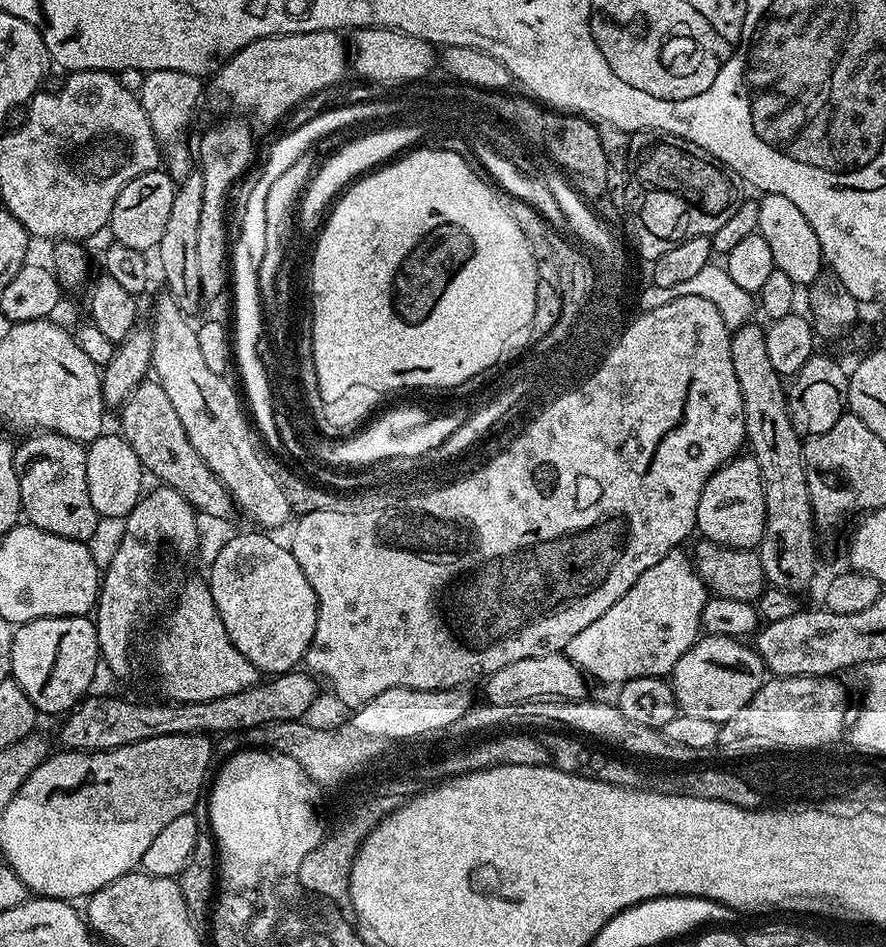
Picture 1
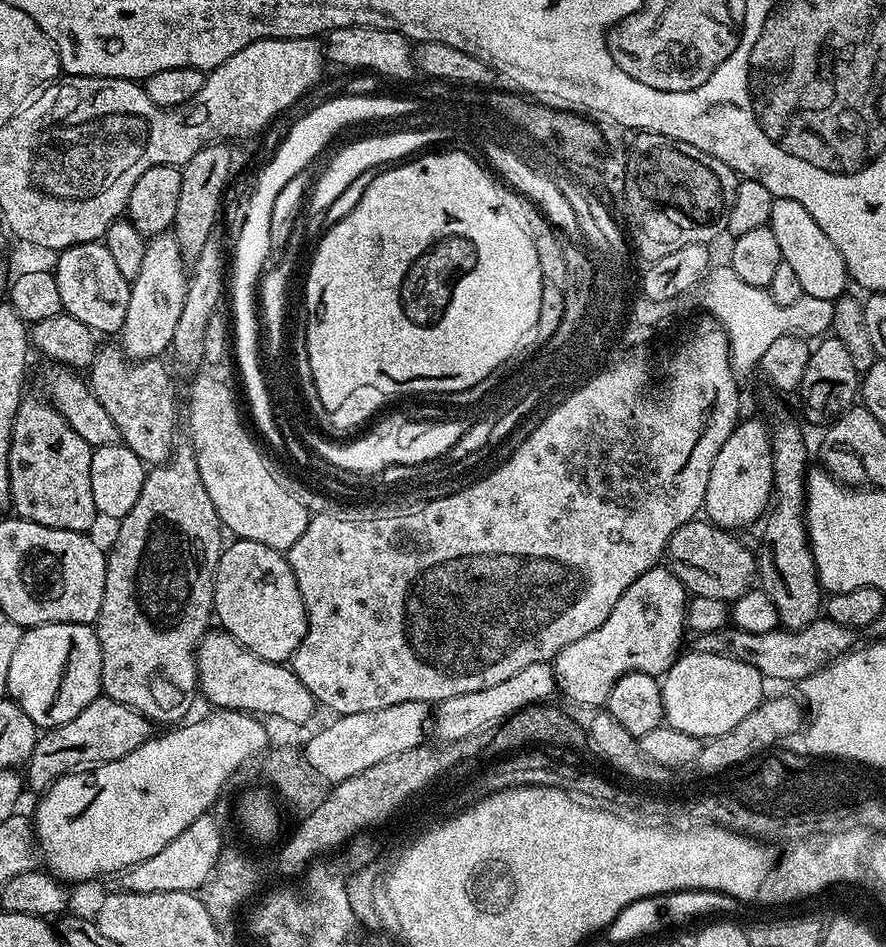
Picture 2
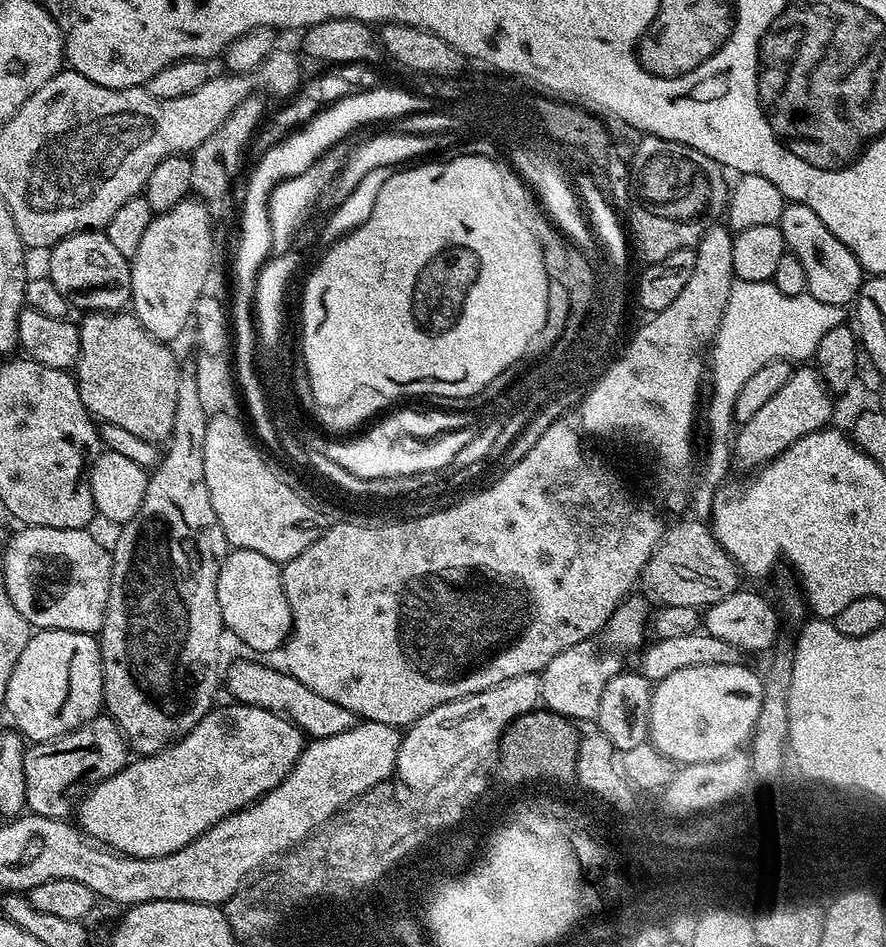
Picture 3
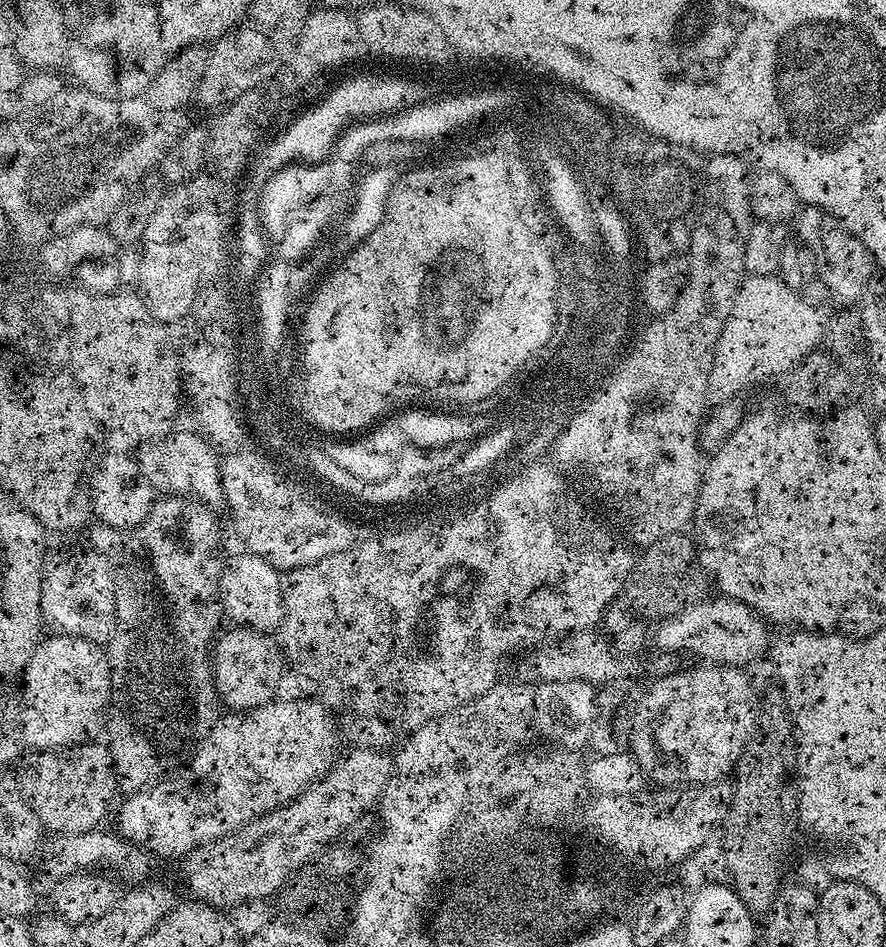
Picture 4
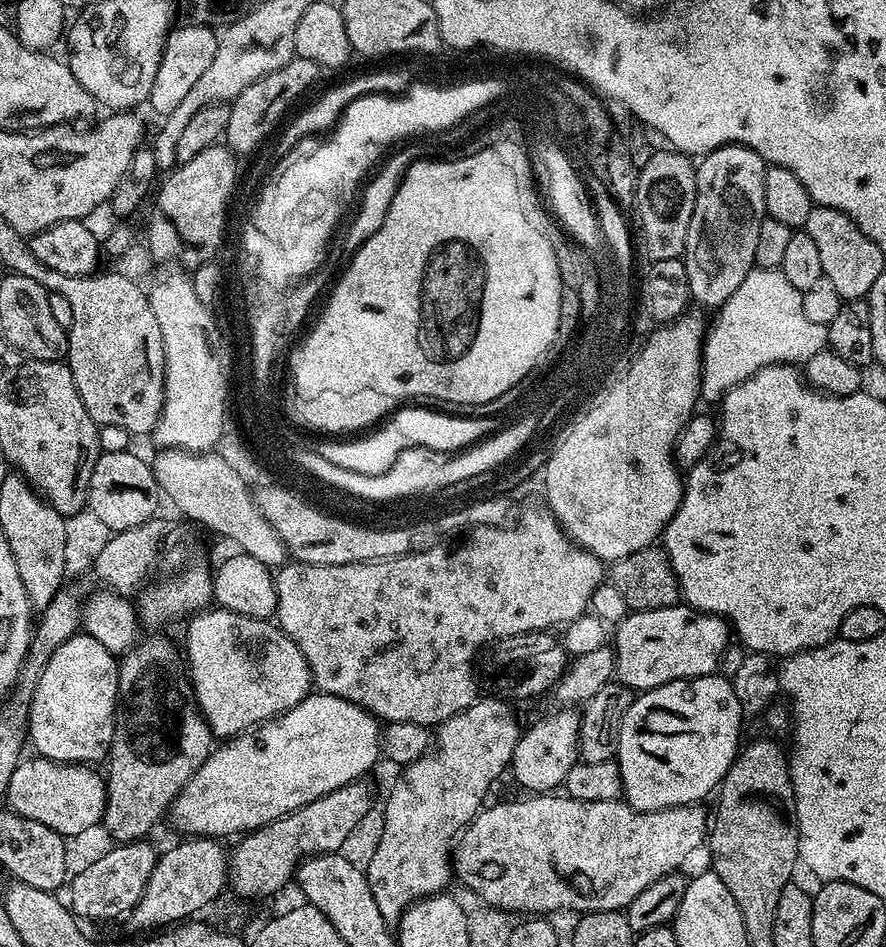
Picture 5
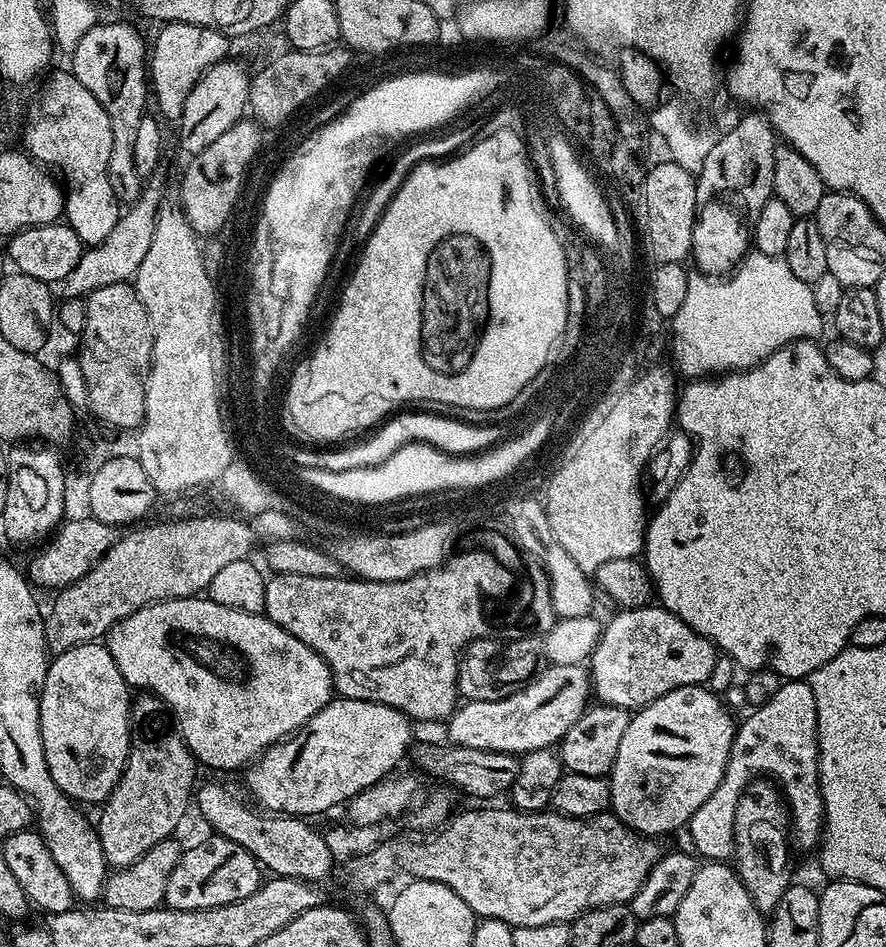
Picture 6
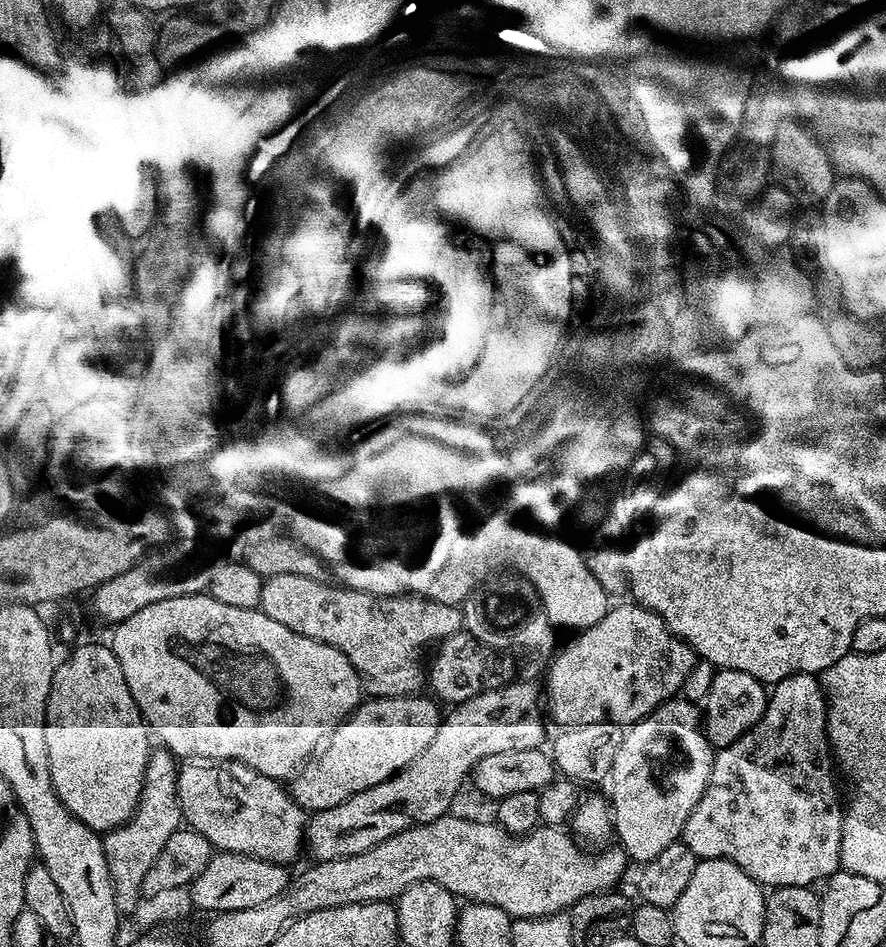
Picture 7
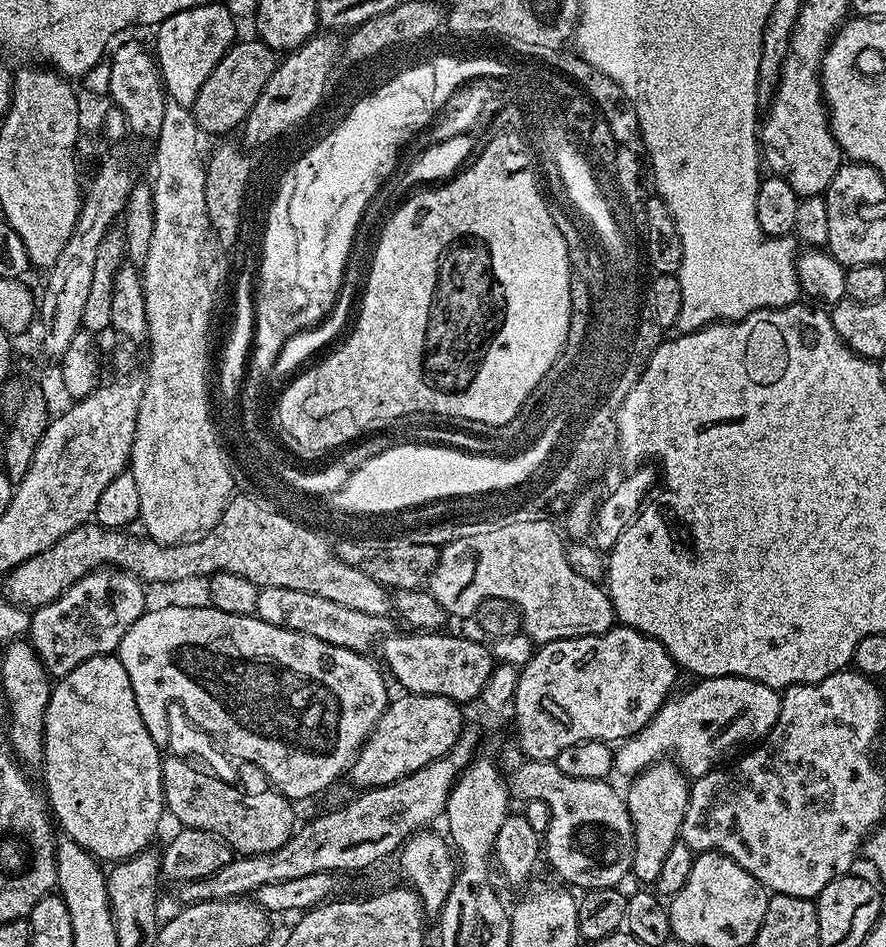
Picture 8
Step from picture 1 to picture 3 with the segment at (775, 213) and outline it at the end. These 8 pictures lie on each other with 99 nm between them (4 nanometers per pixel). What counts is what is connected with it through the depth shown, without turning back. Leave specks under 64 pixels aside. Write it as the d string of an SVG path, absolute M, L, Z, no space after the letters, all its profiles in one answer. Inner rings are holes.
M785 203L779 225L782 230L785 249L793 252L802 267L806 269L807 295L818 298L818 302L826 302L830 306L844 308L851 305L860 294L860 286L866 279L863 266L854 258L854 254L830 230L826 230L822 218L810 210L810 206Z

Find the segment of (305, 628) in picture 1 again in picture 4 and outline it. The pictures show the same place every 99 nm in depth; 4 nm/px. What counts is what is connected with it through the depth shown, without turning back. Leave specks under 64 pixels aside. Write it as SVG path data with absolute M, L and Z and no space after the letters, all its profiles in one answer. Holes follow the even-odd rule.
M243 554L227 561L220 577L220 602L233 625L253 628L256 632L272 634L279 629L284 617L284 590L282 576L270 562L255 554Z

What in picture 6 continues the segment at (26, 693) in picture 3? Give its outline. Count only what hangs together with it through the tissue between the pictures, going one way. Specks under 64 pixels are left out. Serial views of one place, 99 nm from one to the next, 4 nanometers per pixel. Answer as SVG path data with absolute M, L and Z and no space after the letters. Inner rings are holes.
M103 643L79 644L51 657L44 688L40 692L40 733L50 778L54 778L56 785L68 795L69 800L81 805L100 806L108 799L114 786L118 786L132 745L131 718L128 683L122 678L122 670L118 670L114 658L110 658Z

